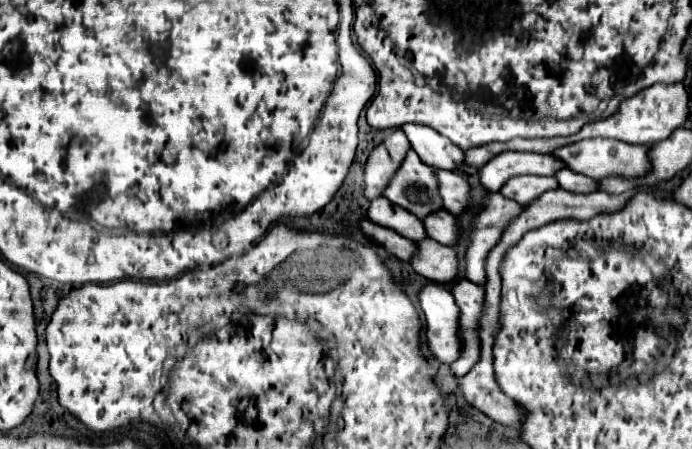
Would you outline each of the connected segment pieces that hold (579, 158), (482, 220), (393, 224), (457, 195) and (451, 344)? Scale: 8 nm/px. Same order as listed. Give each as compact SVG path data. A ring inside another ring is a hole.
M592 138L592 140L582 140L564 148L558 148L554 154L566 162L566 166L574 172L586 174L596 180L604 180L604 176L640 176L644 168L648 168L648 156L644 152L648 146L642 144L626 144L626 142L616 142L608 138Z
M492 192L486 198L486 208L476 214L470 228L470 248L466 252L466 278L484 286L484 260L492 250L492 244L502 236L508 220L522 212L526 206L504 198L500 192Z
M384 196L372 200L370 210L368 210L368 218L384 228L390 228L398 234L402 234L408 240L420 242L426 238L424 234L424 224L422 220L418 220L416 216L412 216L412 212L388 202Z
M438 170L438 182L440 182L440 196L444 200L444 208L456 216L470 210L470 184L456 172Z
M428 284L420 292L420 304L426 316L426 338L432 354L444 362L452 364L460 356L460 308L454 304L450 288L444 284Z

